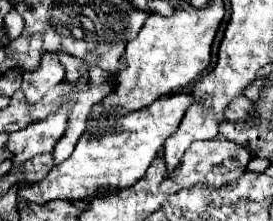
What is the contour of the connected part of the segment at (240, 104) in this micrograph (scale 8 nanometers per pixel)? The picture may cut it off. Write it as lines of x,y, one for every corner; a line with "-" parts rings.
233,98
231,100
231,106
225,108
225,118
231,120
231,122
247,122
249,116
253,114
255,106
249,98

